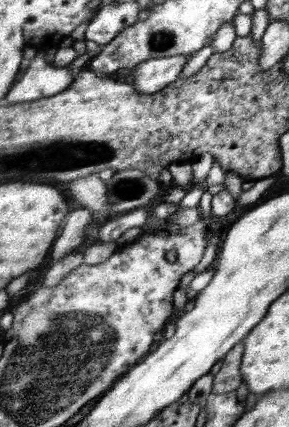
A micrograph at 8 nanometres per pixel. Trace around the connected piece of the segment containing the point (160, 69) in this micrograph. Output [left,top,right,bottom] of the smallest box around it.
[132,55,191,93]

